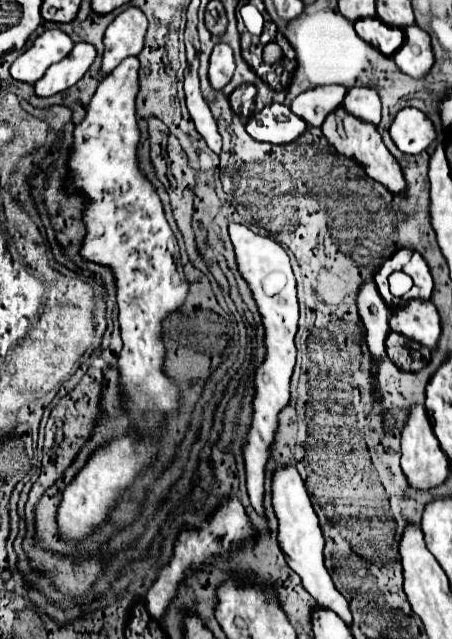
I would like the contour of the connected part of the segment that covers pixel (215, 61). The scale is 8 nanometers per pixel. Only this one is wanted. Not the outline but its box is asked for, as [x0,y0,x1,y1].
[209,44,235,90]

